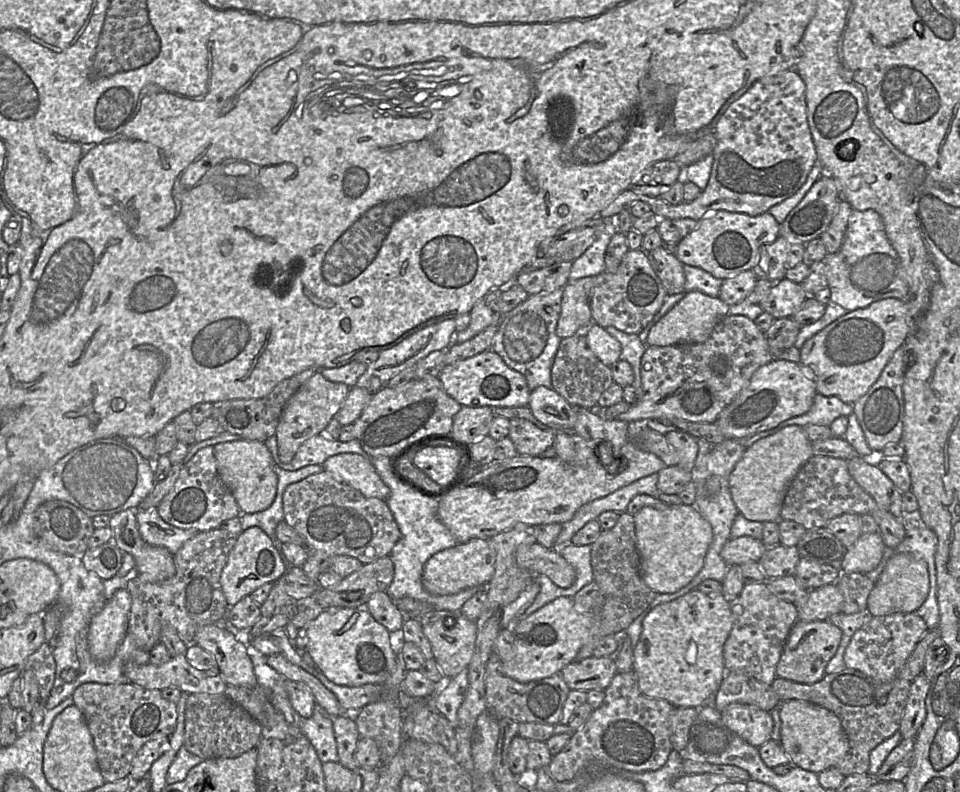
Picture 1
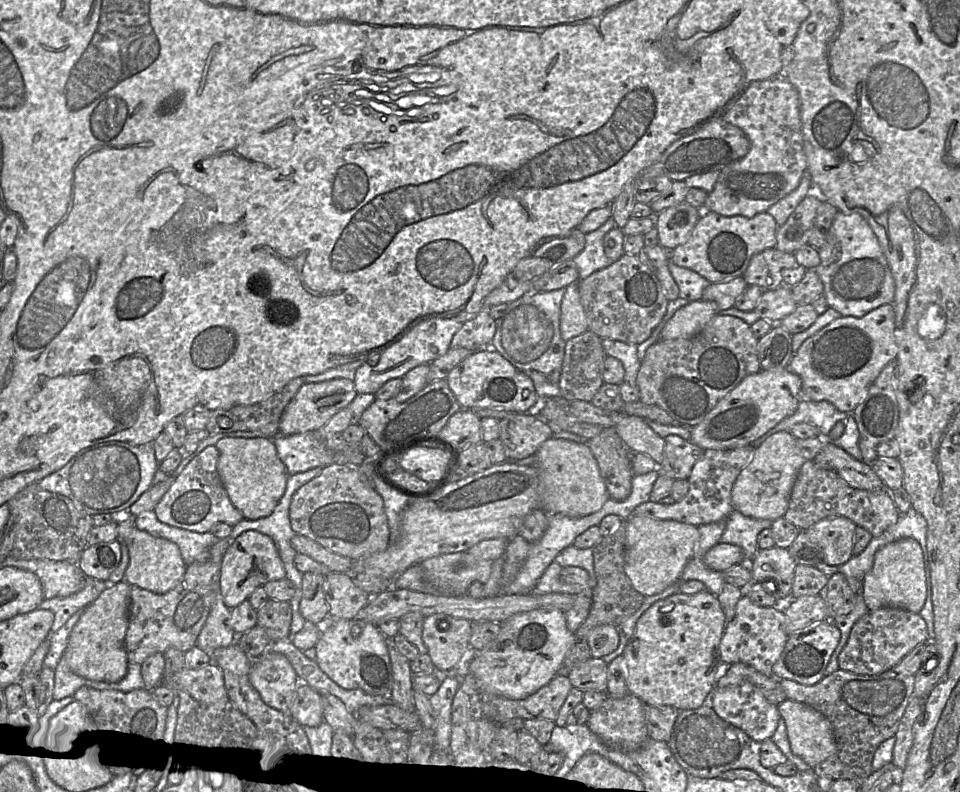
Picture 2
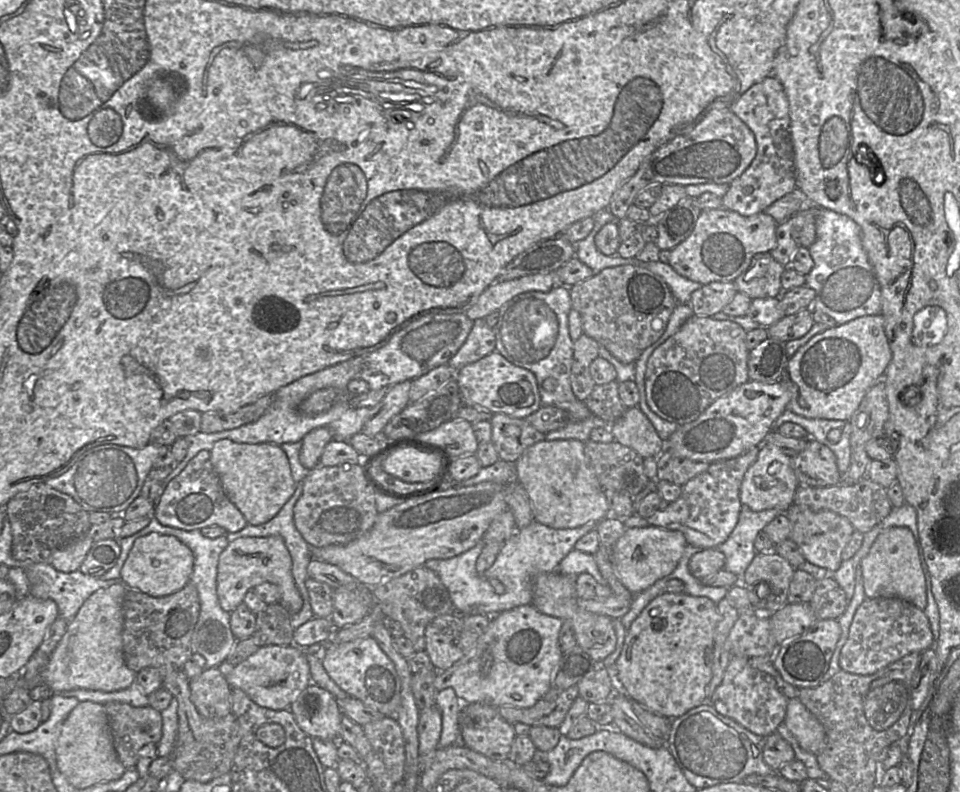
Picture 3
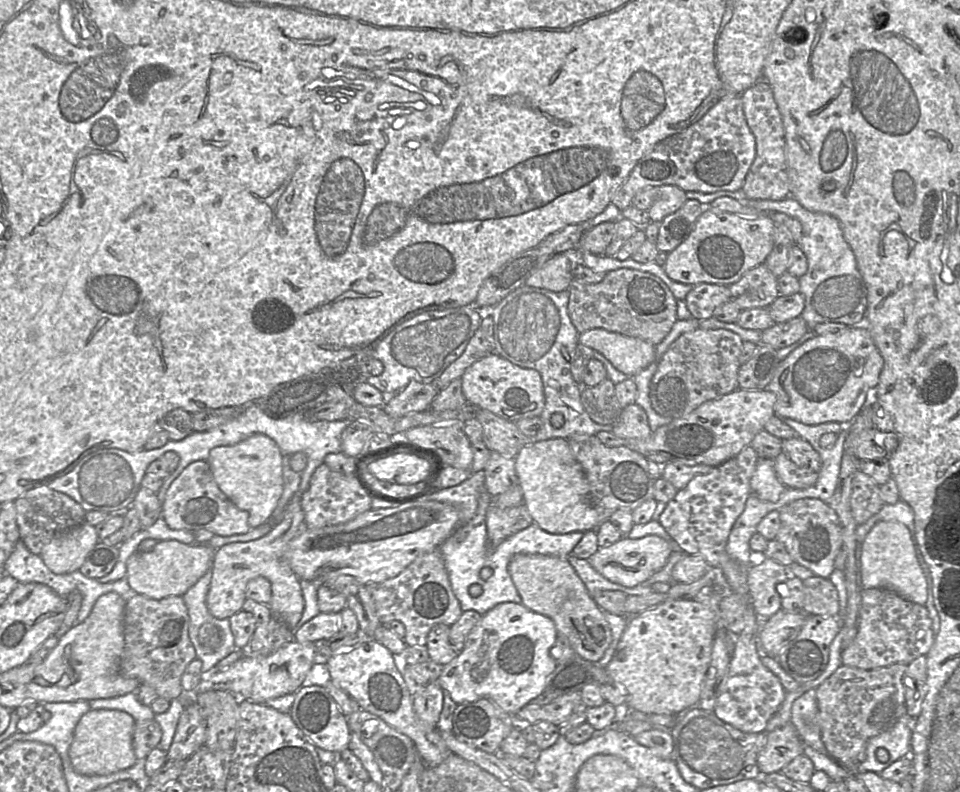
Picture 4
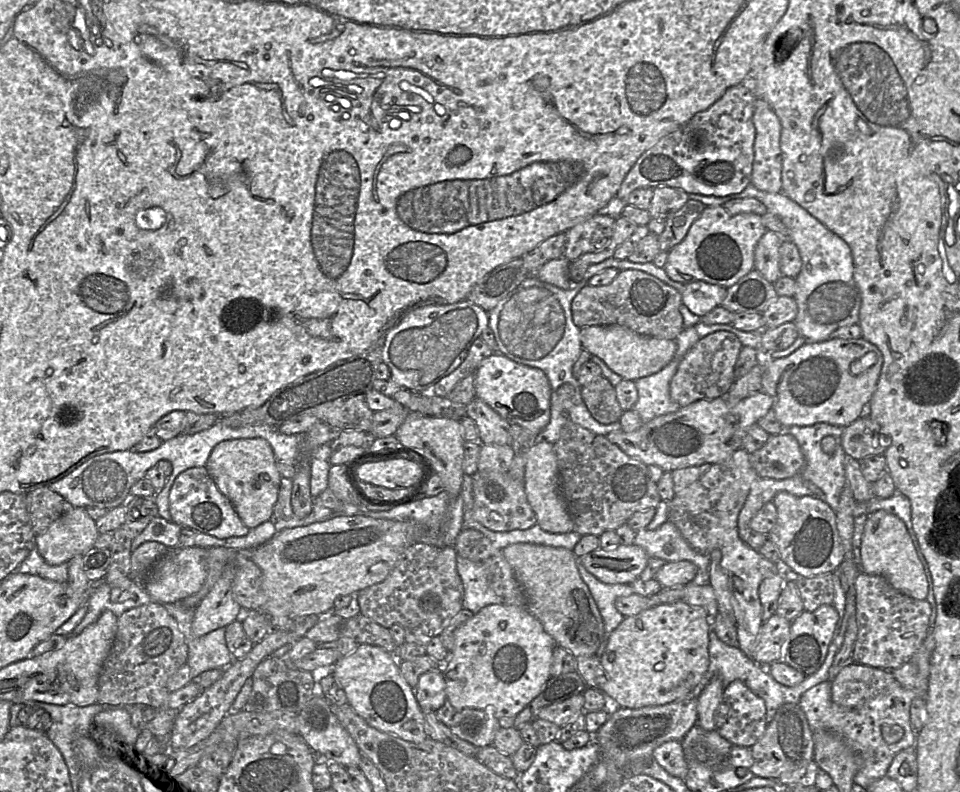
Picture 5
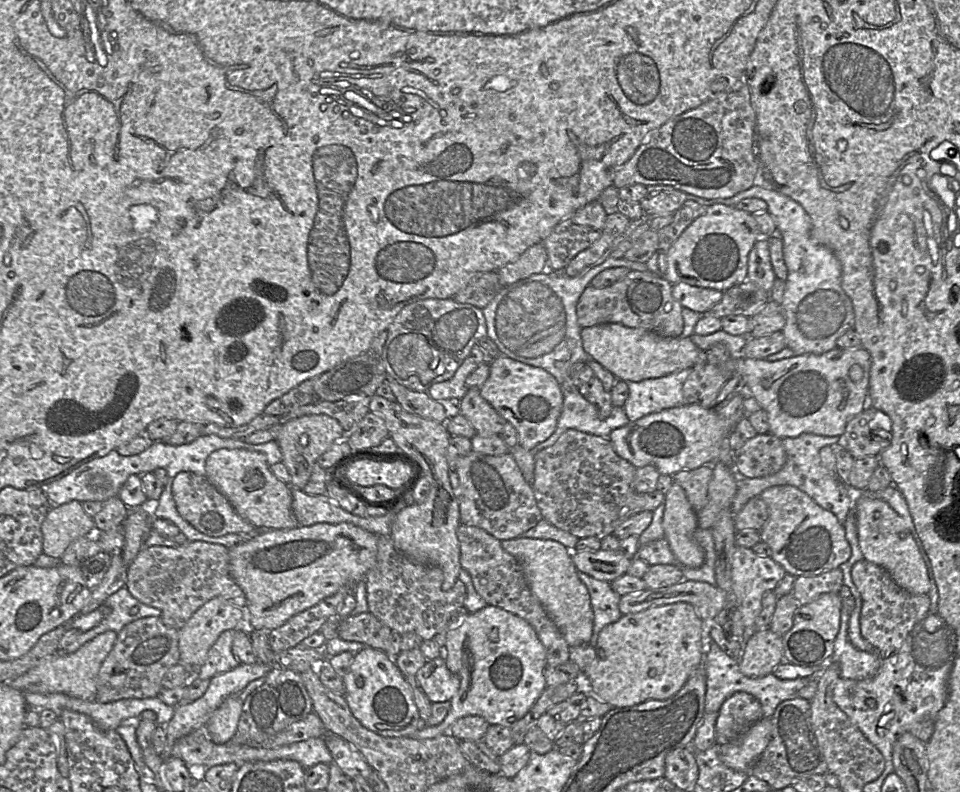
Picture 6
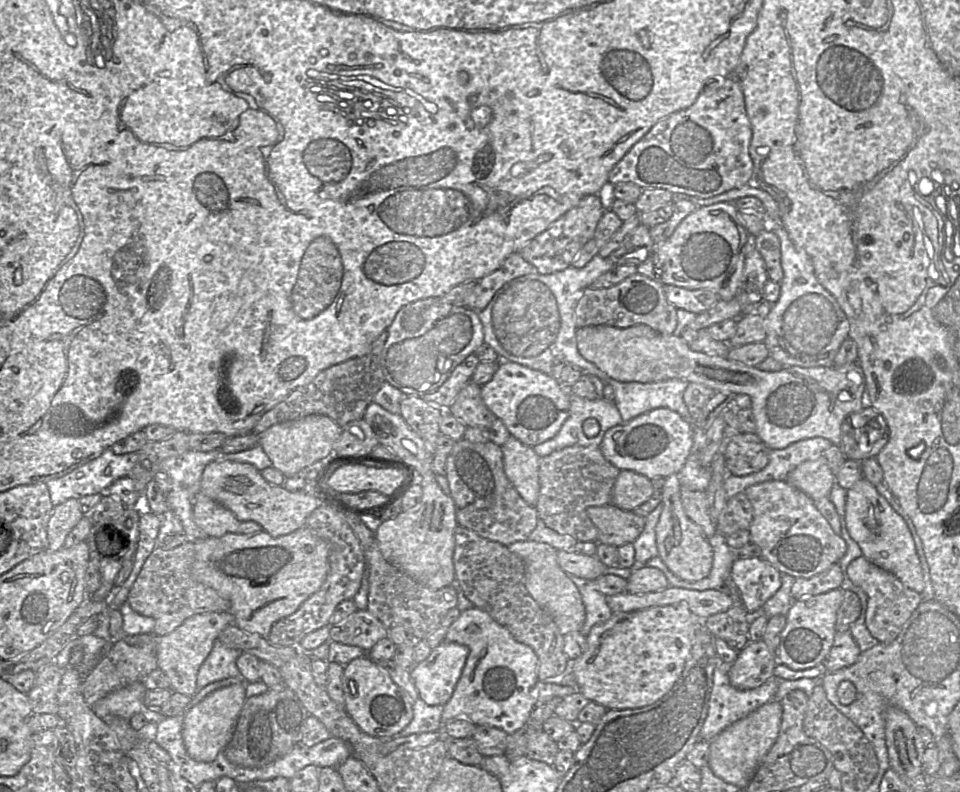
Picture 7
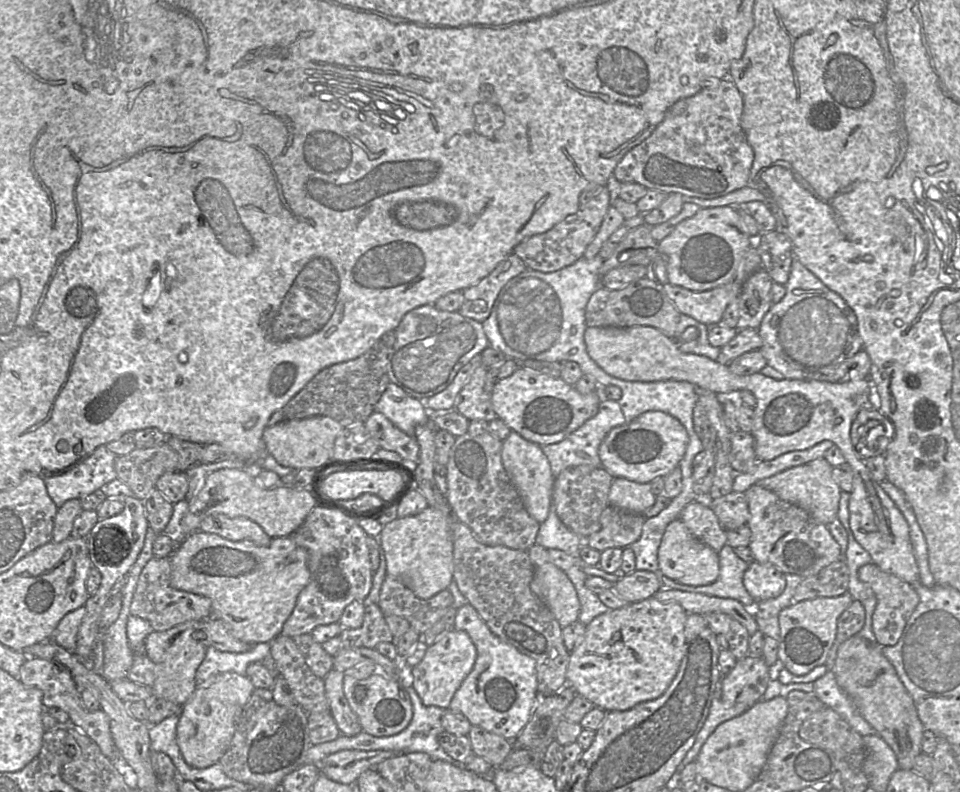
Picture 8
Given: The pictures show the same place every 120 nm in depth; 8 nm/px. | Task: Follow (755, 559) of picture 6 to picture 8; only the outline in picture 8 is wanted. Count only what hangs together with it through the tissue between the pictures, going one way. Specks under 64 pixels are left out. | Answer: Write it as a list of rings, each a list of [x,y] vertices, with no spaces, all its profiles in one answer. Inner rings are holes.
[[[753,561],[744,573],[743,584],[756,602],[779,596],[786,585],[785,575],[775,566]]]

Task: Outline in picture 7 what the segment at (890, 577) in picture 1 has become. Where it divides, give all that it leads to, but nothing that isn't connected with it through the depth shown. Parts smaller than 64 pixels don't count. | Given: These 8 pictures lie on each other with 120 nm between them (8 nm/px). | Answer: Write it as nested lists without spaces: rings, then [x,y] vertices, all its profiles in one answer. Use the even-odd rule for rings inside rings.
[[[865,477],[846,490],[845,522],[849,535],[868,561],[895,575],[906,587],[923,592],[923,571],[905,520]]]

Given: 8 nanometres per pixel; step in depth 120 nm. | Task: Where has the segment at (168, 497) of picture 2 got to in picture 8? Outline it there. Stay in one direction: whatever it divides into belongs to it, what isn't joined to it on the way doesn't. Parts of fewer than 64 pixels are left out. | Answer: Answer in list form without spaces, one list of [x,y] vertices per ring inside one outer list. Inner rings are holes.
[[[209,515],[201,521],[199,531],[217,534],[231,541],[249,540],[258,546],[268,546],[272,540],[257,523],[242,516]]]

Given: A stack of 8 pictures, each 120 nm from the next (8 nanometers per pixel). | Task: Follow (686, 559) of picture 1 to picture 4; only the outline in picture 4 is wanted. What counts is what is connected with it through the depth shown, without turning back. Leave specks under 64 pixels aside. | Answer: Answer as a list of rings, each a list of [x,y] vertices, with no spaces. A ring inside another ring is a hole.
[[[648,535],[638,539],[623,536],[609,547],[599,547],[587,560],[603,577],[625,587],[637,586],[658,572],[673,552],[672,544],[657,536]]]

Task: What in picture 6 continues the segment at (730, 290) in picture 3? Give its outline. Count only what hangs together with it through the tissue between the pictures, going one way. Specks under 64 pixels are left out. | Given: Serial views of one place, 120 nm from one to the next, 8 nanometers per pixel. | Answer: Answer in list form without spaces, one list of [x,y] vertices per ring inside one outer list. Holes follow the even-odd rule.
[[[683,282],[673,284],[672,294],[683,307],[701,314],[708,312],[723,297],[722,291],[692,286]]]

